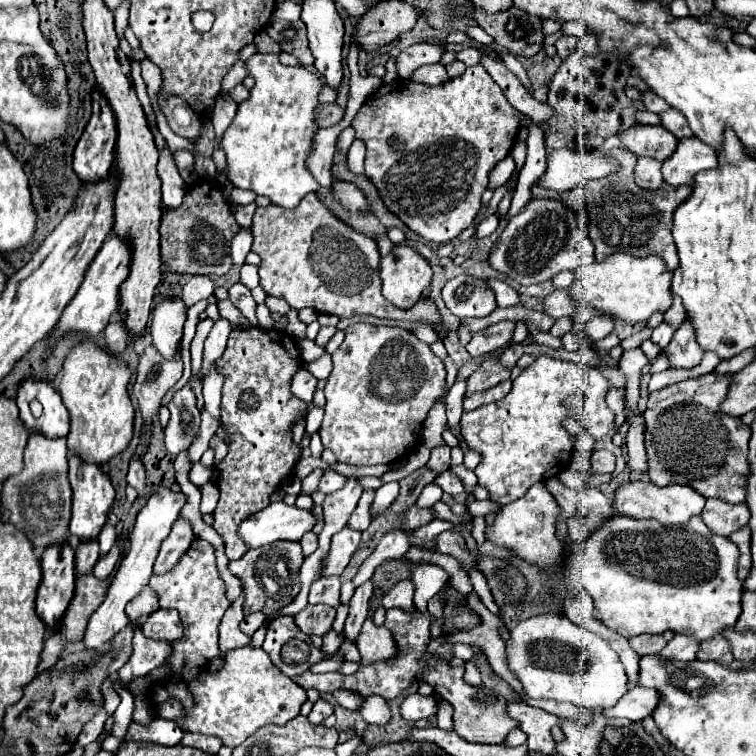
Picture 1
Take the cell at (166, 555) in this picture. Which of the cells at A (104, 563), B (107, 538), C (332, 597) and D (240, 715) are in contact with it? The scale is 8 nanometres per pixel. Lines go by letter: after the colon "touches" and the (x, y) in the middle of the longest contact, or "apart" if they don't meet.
A: apart
B: apart
C: apart
D: touches (178, 561)

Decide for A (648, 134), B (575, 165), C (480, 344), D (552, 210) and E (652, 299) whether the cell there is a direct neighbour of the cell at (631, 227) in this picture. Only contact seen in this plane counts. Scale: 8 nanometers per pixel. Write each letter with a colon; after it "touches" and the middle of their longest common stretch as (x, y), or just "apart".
A: touches (631, 152)
B: touches (586, 181)
C: apart
D: touches (559, 201)
E: touches (637, 256)

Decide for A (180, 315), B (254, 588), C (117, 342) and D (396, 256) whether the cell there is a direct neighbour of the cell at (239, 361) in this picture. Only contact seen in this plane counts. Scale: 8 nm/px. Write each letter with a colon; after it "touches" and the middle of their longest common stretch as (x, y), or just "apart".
A: apart
B: touches (238, 558)
C: apart
D: apart

